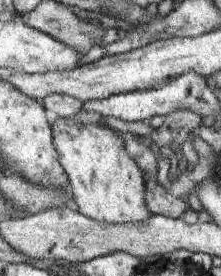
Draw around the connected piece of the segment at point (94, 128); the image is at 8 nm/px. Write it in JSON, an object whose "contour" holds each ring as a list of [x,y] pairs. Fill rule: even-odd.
{"contour":[[[84,110],[71,119],[58,118],[52,125],[55,137],[55,147],[61,155],[61,165],[66,170],[70,181],[70,188],[73,193],[75,208],[86,217],[113,224],[125,222],[147,221],[152,214],[145,203],[146,178],[137,165],[137,161],[127,153],[125,143],[120,133],[115,133],[107,125],[103,125],[99,113],[87,113]]]}

